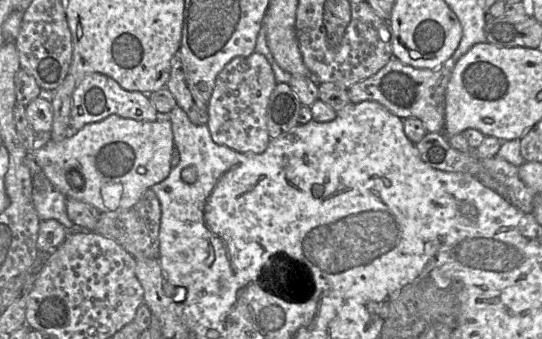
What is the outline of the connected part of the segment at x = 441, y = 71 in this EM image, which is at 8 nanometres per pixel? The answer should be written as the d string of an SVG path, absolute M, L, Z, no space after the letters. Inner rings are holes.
M392 57L377 73L353 84L347 90L353 103L375 101L403 120L411 117L418 118L427 132L443 133L445 95L451 72L452 66L448 63L435 69L415 68Z

